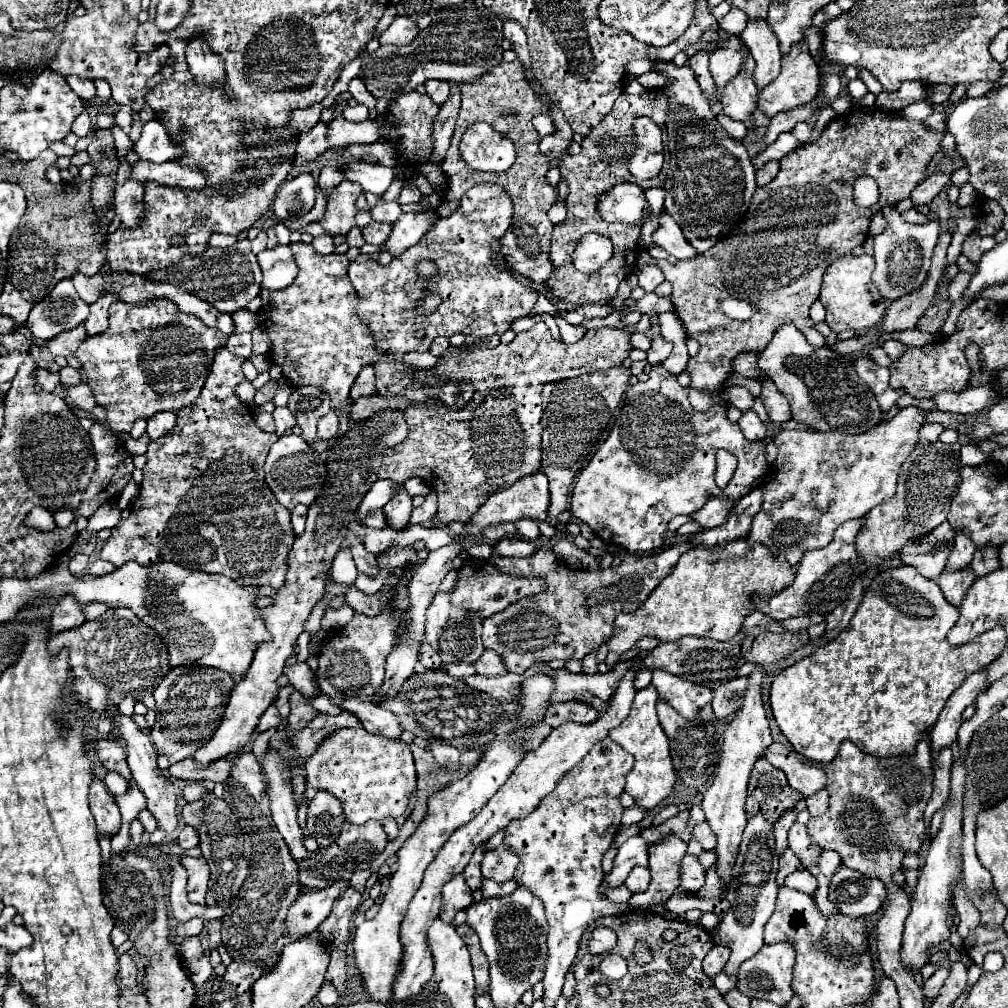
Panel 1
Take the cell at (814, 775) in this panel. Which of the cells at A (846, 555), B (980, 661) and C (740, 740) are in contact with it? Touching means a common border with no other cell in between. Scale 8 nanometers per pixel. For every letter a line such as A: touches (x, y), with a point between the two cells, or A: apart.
A: apart
B: touches (808, 758)
C: touches (766, 747)

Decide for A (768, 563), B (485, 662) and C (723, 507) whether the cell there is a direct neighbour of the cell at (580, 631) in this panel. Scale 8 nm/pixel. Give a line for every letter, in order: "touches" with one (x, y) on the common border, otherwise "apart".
A: touches (668, 574)
B: touches (499, 657)
C: touches (726, 519)

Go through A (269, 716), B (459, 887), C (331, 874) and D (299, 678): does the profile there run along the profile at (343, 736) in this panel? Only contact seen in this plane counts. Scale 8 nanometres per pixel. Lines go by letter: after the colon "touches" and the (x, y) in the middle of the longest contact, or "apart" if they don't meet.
A: apart
B: apart
C: touches (364, 823)
D: apart

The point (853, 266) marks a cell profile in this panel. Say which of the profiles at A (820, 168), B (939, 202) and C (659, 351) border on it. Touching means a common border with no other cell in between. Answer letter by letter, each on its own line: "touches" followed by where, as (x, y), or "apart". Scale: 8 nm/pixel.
A: touches (824, 271)
B: apart
C: apart

